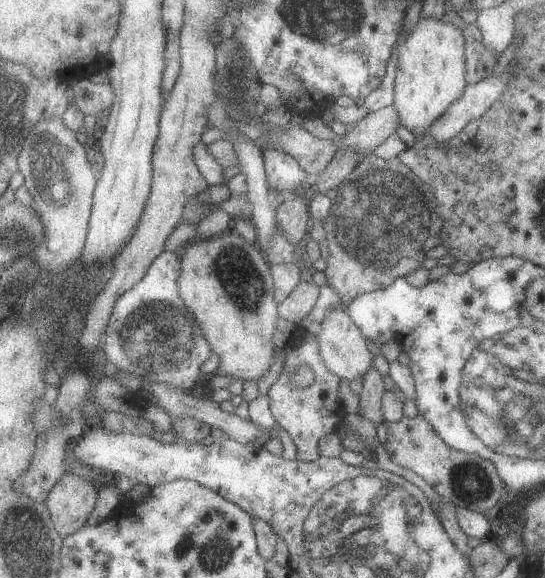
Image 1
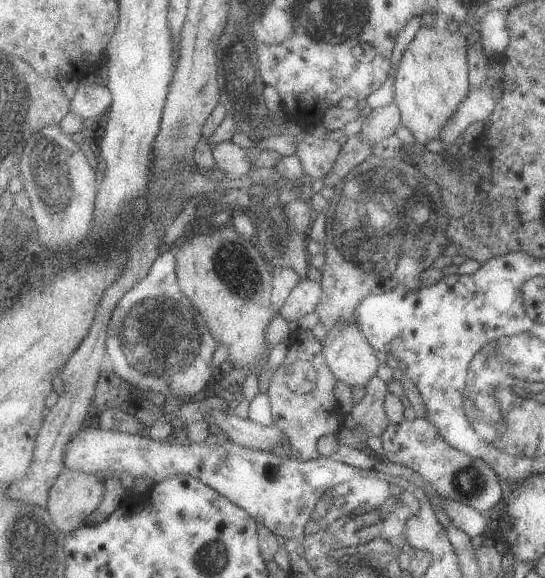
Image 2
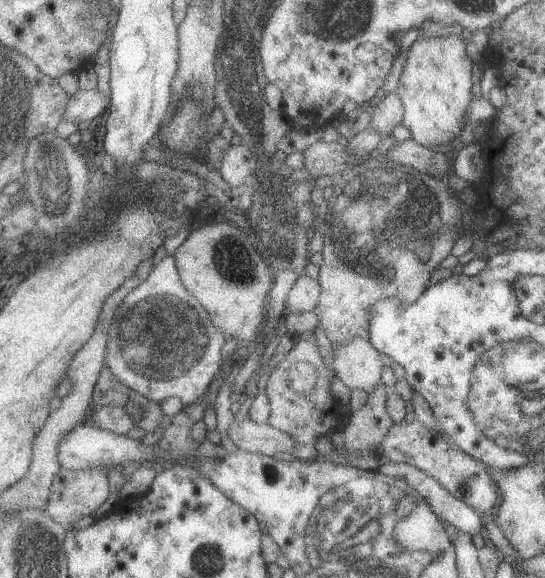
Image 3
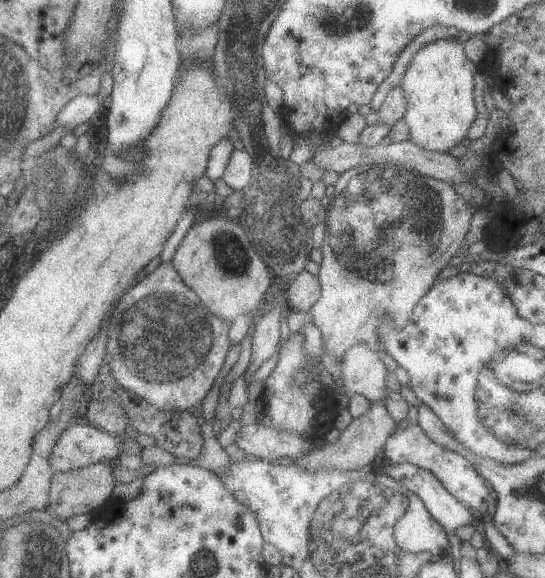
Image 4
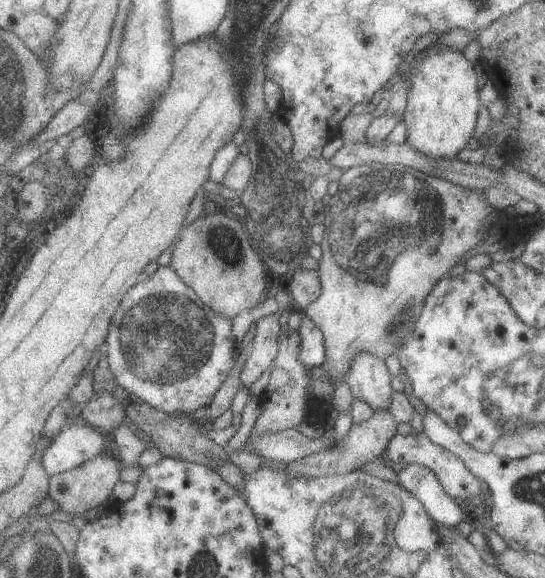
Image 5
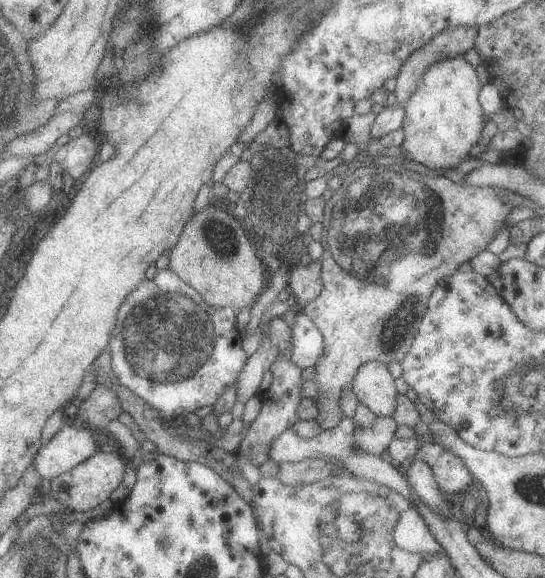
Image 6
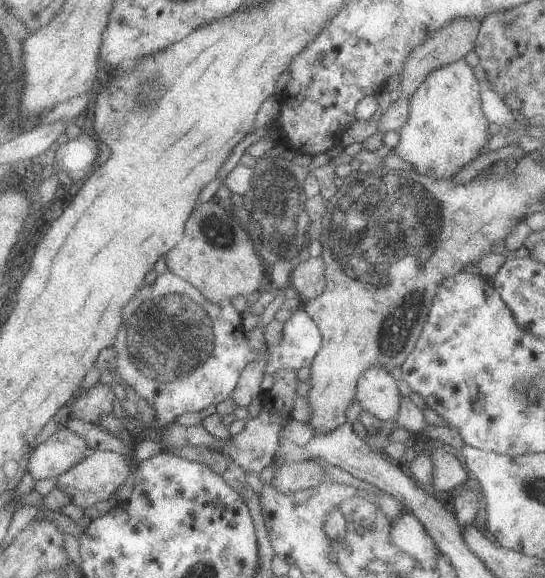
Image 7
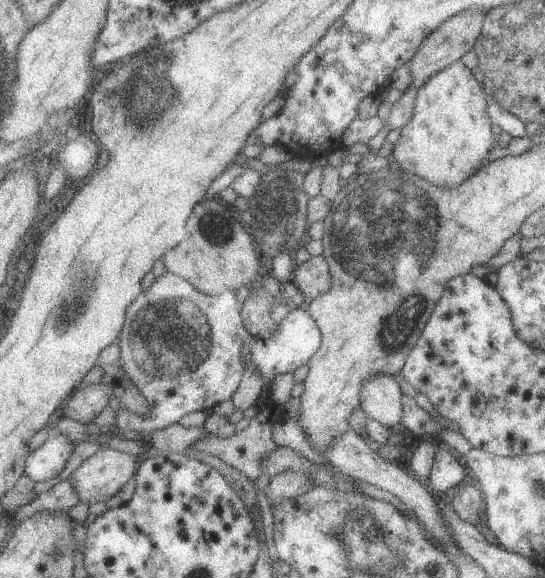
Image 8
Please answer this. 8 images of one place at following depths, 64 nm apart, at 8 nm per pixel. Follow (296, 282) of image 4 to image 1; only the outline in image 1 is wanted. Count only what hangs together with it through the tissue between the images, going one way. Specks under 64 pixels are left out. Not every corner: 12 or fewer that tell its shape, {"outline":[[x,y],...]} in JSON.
{"outline":[[301,281],[279,305],[280,316],[298,325],[315,308],[321,288]]}

